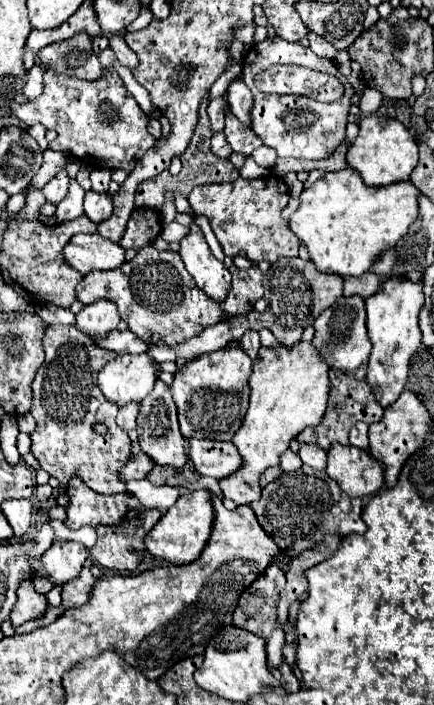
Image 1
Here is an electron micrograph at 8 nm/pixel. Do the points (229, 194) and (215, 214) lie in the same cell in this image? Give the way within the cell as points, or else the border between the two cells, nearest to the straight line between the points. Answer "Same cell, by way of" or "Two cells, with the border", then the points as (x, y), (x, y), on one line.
Same cell, by way of (220, 203)

